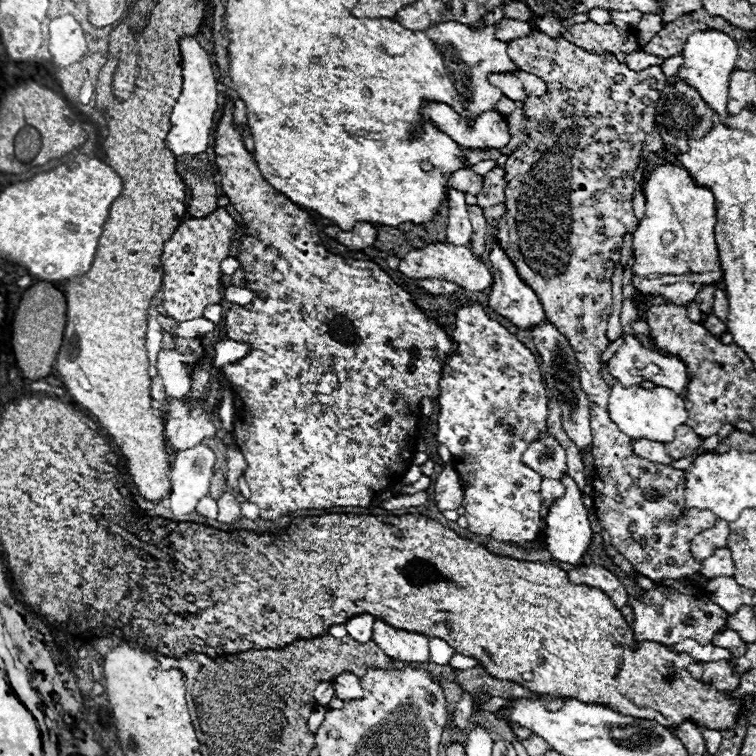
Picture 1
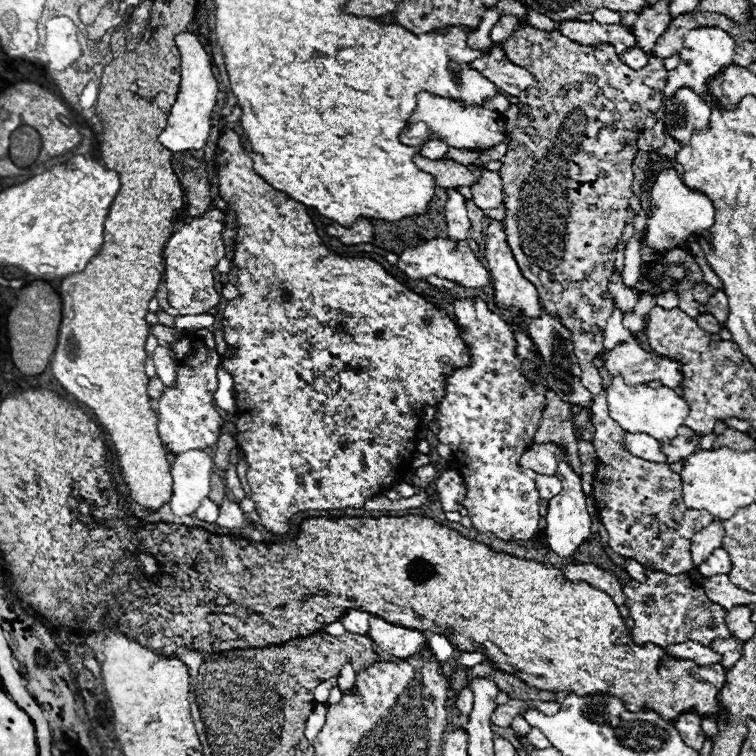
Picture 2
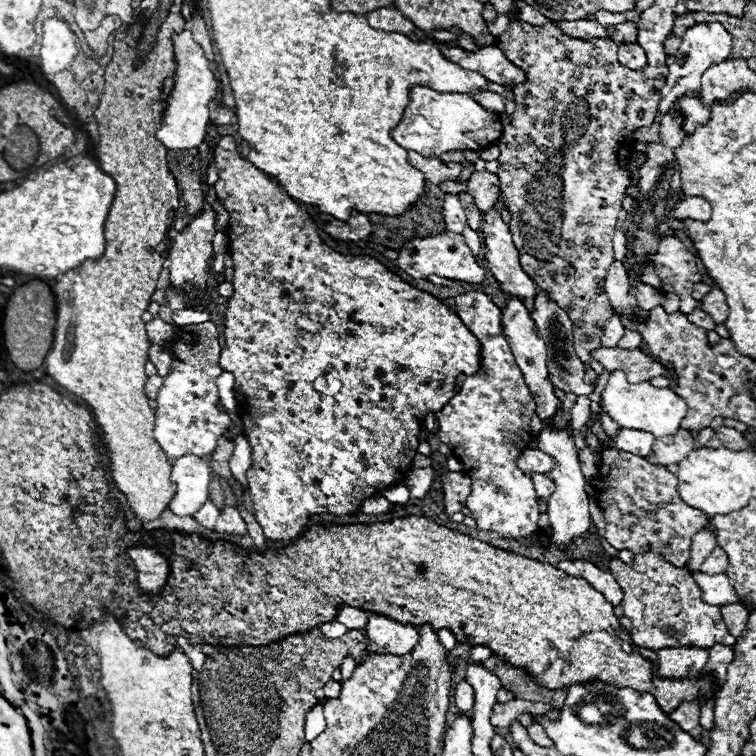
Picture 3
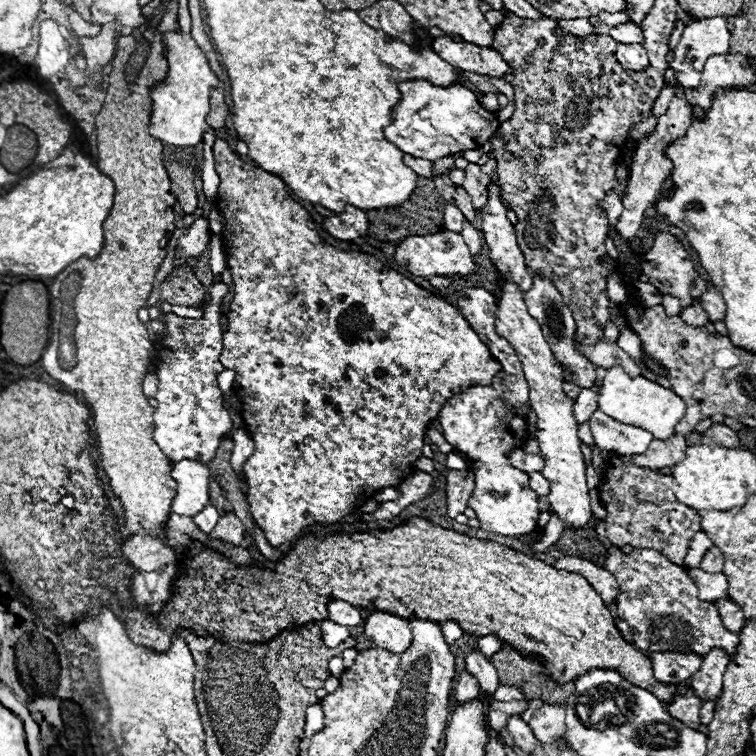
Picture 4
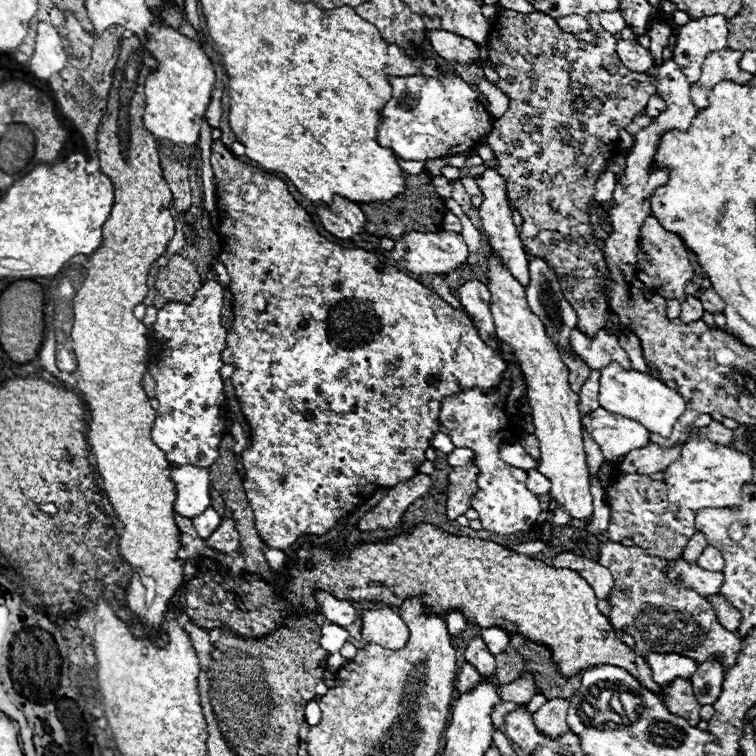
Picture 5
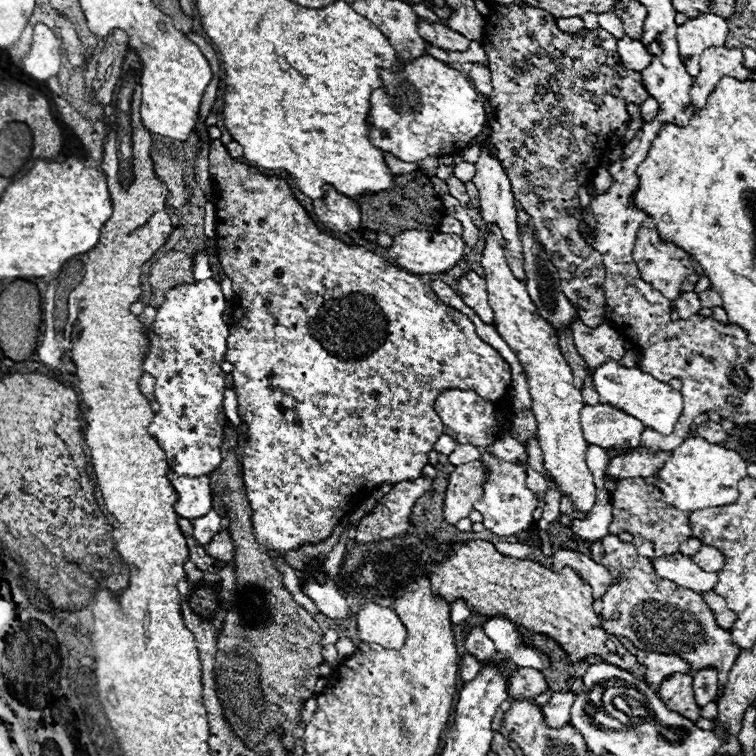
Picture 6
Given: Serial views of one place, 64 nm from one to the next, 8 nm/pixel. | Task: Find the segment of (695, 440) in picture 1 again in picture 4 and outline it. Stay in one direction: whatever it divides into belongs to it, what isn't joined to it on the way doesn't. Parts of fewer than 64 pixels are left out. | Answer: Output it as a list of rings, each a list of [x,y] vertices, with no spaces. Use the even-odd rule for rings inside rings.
[[[674,434],[670,440],[654,440],[650,448],[642,456],[634,456],[634,462],[644,468],[662,470],[666,466],[674,466],[676,462],[684,460],[688,448],[688,440],[680,434]]]

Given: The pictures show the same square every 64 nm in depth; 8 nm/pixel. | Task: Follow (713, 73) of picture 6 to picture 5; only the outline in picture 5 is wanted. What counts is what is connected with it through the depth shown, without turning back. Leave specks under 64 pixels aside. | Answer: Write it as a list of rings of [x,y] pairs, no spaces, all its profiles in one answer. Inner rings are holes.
[[[718,50],[710,52],[702,62],[702,76],[692,84],[692,104],[702,110],[708,106],[708,92],[722,80],[732,80],[738,84],[748,84],[752,80],[750,72],[744,72],[738,62],[742,58],[740,50]]]

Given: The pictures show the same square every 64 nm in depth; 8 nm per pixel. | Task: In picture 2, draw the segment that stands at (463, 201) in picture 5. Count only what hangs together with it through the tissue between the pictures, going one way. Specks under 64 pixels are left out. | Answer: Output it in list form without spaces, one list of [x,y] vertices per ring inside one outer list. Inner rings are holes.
[[[466,200],[466,210],[468,210],[468,216],[470,216],[470,234],[472,234],[472,238],[478,242],[478,244],[482,244],[482,234],[484,234],[484,220],[486,220],[486,216],[484,216],[484,212],[472,202],[472,200]]]

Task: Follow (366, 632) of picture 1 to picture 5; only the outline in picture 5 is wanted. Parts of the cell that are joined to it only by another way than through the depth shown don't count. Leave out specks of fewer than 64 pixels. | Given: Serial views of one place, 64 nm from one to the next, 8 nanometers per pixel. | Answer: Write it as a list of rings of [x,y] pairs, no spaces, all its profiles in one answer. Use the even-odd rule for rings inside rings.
[[[316,590],[314,598],[320,606],[320,612],[334,624],[338,626],[350,626],[358,620],[358,612],[352,608],[352,604],[348,600],[340,600],[330,592],[324,590]]]

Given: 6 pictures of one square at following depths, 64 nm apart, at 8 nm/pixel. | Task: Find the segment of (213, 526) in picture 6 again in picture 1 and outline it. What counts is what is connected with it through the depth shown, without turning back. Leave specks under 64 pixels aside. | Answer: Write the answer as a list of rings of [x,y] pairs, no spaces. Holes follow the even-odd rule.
[[[210,496],[202,498],[202,500],[200,500],[200,504],[198,504],[198,508],[196,508],[196,512],[198,512],[200,516],[204,516],[204,518],[216,518],[216,516],[218,516],[216,500],[214,500],[214,498],[210,498]]]

